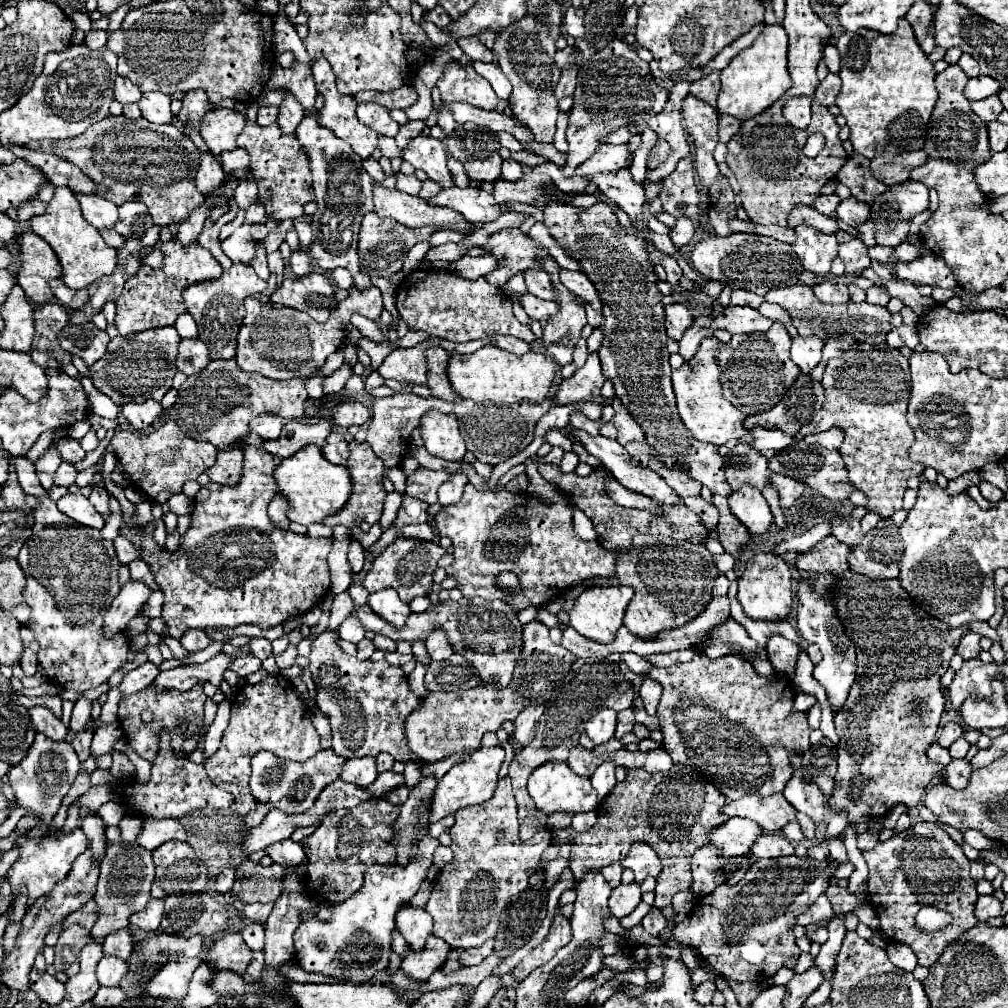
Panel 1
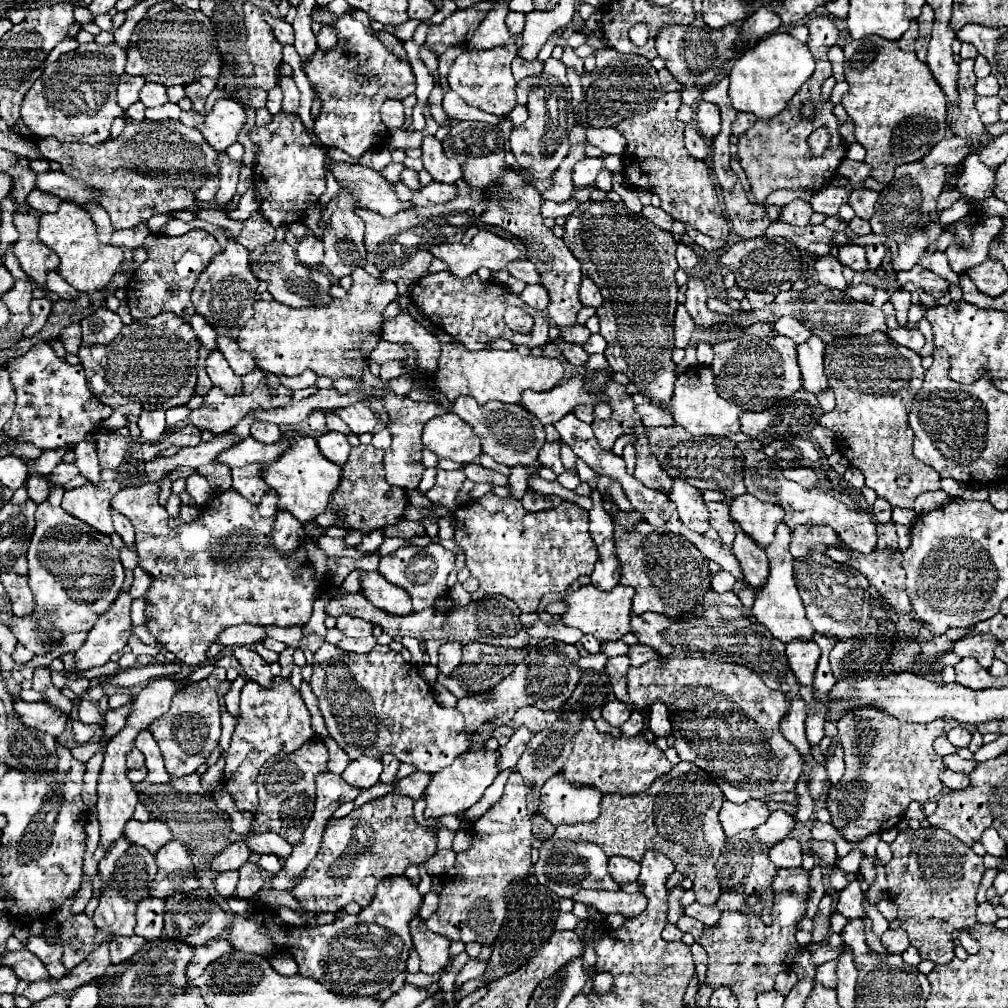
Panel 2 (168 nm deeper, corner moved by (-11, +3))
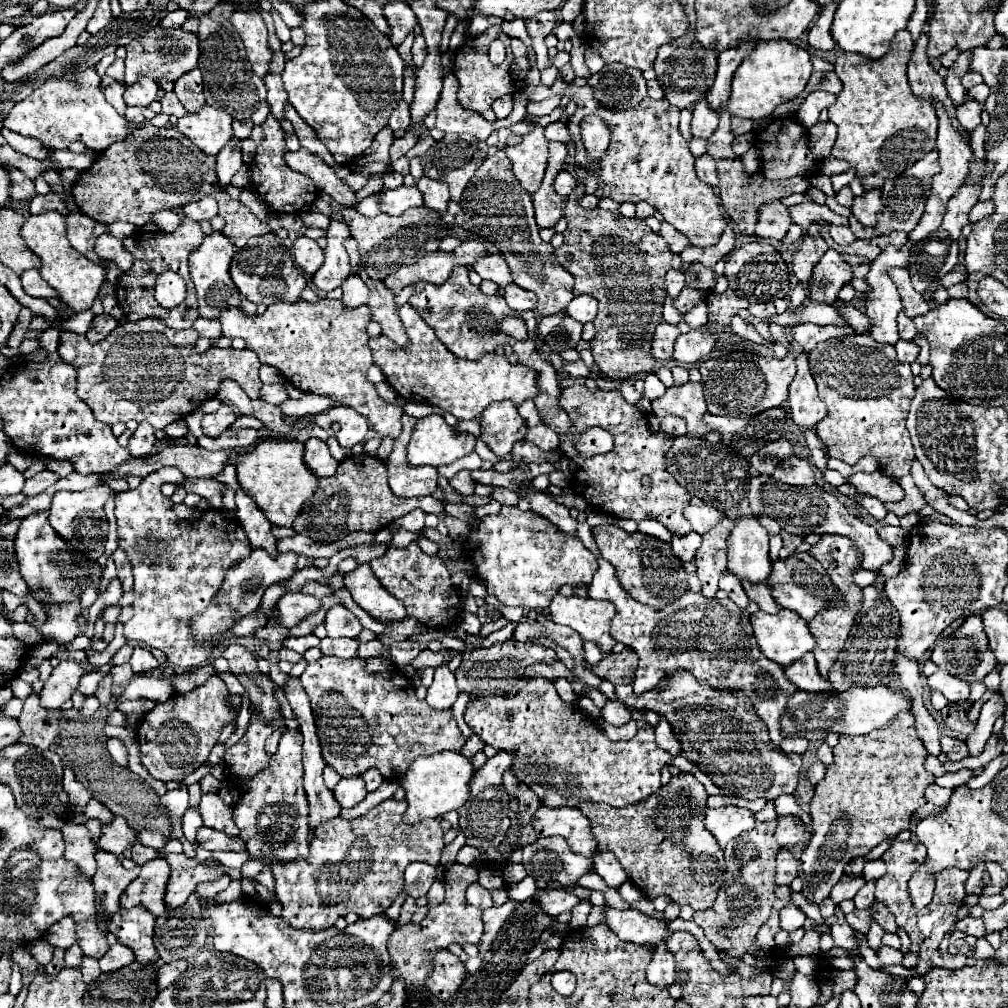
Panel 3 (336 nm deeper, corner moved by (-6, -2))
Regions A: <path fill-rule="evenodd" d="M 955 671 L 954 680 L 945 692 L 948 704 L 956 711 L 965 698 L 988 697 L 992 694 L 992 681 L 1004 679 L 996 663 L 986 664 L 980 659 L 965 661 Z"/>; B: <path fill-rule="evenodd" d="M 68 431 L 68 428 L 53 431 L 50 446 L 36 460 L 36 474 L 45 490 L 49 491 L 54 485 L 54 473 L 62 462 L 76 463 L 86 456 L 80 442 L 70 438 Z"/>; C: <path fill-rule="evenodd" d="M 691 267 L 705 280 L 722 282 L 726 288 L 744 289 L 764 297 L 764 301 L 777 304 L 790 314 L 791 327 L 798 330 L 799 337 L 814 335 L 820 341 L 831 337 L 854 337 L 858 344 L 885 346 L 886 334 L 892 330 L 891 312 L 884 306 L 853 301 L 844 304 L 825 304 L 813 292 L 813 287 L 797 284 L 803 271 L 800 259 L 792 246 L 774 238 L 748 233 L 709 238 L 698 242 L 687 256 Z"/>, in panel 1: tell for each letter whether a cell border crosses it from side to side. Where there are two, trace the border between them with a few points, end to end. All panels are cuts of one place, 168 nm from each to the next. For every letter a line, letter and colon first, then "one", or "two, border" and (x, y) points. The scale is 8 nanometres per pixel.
A: one
B: two, border (68, 437), (62, 438), (56, 445), (59, 454), (65, 461)
C: two, border (796, 284), (774, 287), (764, 296)

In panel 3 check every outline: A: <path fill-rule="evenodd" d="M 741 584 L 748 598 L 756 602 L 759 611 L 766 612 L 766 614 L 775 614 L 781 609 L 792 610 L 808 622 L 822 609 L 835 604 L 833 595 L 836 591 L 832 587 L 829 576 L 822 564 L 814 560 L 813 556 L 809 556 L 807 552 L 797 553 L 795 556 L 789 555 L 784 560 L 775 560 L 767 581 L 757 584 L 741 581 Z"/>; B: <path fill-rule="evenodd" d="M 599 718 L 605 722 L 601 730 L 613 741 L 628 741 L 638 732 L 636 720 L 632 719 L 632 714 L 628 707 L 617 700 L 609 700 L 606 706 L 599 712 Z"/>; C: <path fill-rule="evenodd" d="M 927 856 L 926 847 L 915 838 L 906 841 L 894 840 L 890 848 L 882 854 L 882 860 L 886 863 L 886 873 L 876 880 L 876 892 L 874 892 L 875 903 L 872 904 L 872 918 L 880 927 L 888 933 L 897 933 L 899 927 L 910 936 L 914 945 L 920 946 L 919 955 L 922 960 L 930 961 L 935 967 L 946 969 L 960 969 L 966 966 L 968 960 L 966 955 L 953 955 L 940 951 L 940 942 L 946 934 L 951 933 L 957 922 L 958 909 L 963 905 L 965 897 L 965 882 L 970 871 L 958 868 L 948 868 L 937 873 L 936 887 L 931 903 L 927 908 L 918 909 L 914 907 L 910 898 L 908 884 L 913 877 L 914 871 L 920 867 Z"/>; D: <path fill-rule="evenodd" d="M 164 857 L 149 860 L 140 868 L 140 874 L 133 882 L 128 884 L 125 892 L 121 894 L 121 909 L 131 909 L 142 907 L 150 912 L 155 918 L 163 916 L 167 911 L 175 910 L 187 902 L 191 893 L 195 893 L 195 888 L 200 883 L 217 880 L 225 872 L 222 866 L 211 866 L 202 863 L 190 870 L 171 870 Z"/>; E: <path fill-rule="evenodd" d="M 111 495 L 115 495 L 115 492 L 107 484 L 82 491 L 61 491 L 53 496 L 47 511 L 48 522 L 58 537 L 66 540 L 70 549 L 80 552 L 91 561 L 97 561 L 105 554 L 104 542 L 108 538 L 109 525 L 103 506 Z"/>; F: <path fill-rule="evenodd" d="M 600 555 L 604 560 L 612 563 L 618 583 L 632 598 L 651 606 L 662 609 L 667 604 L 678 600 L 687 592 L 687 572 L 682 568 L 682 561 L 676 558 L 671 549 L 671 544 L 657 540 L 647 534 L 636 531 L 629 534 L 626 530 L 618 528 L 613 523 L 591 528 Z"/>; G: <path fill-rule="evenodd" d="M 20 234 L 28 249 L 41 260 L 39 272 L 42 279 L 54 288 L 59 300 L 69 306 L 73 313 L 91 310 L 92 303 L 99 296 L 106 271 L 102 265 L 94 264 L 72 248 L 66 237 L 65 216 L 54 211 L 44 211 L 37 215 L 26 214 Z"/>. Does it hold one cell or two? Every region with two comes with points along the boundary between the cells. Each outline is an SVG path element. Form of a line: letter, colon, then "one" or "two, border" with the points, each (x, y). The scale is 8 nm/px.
A: two, border (767, 581), (766, 585), (769, 592), (781, 608)
B: two, border (632, 720), (630, 719), (621, 725), (613, 725), (605, 721)
C: two, border (875, 903), (881, 902), (887, 908), (893, 915), (898, 927)
D: two, border (171, 870), (163, 896), (163, 903), (168, 909)
E: one
F: one
G: one

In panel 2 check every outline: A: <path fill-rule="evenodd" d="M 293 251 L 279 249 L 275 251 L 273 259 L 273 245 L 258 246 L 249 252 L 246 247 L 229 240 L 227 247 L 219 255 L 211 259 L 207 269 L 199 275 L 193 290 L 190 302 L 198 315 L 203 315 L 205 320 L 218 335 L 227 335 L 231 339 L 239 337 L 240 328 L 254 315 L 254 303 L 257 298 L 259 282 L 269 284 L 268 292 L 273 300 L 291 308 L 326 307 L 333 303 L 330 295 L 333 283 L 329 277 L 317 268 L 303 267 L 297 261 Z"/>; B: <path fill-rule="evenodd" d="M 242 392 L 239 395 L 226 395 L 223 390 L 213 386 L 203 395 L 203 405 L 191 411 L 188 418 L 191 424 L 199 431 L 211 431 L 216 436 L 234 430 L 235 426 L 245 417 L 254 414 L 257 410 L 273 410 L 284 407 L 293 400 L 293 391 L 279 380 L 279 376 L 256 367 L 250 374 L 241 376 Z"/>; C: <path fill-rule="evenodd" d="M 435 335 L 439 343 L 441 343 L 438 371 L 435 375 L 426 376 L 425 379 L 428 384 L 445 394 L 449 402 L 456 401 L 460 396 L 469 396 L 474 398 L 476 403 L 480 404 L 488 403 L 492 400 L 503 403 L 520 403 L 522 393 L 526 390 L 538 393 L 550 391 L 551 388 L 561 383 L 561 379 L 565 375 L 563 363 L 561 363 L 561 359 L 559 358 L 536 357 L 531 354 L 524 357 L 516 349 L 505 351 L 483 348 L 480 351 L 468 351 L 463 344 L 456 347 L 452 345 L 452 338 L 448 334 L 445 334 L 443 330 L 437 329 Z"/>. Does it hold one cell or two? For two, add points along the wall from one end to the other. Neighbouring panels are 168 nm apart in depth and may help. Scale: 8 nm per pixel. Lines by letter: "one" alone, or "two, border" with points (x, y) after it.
A: two, border (250, 252), (248, 258), (251, 272), (260, 280)
B: one
C: one

